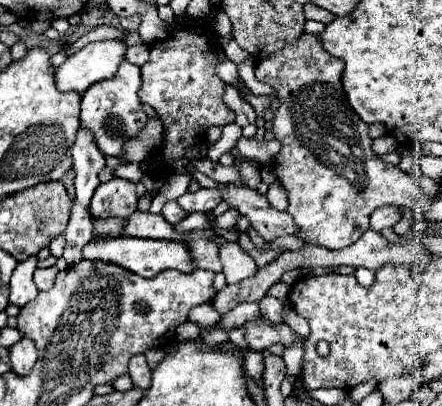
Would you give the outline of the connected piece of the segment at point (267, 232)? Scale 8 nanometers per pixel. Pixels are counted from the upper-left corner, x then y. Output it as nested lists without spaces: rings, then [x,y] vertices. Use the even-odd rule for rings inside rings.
[[[219,184],[217,190],[221,194],[221,200],[227,202],[229,208],[239,210],[243,216],[249,218],[251,226],[265,242],[273,242],[275,238],[285,234],[295,234],[297,228],[291,214],[271,208],[267,198],[261,196],[257,190],[237,184]]]

